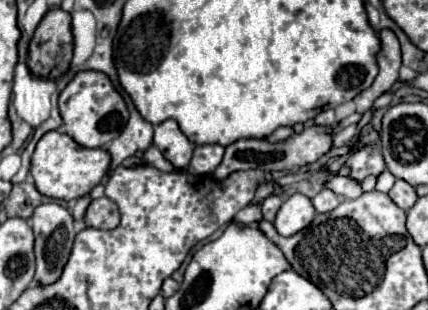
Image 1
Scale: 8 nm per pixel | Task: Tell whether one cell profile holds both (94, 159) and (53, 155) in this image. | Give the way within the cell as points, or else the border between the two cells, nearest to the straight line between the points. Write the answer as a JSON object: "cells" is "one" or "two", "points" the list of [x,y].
{"cells":"one","points":[[73,155]]}

